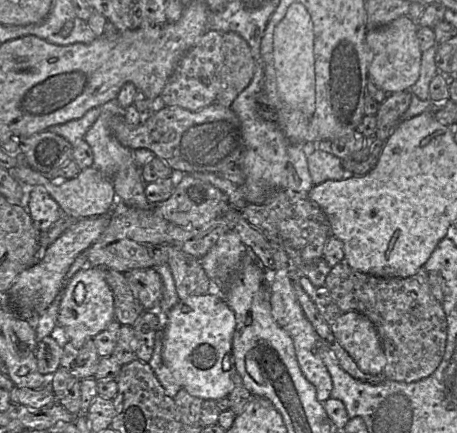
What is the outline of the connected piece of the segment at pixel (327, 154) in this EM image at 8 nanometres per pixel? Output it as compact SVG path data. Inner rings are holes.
M307 143L302 147L307 156L309 173L314 185L345 178L346 170L339 157L330 151L316 148L316 143Z

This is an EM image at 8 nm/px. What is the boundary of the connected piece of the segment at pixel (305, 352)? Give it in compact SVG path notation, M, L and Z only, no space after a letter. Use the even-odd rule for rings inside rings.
M280 269L273 273L267 273L267 282L270 284L270 304L272 316L275 321L287 331L294 343L297 361L304 376L317 390L319 402L325 402L331 396L333 383L331 375L318 353L318 347L322 338L314 329L312 323L305 316L293 290L293 280L291 280L287 269Z

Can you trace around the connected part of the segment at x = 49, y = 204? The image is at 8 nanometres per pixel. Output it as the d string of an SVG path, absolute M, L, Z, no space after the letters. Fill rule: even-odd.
M40 185L31 188L26 209L39 232L47 231L62 213L55 199Z

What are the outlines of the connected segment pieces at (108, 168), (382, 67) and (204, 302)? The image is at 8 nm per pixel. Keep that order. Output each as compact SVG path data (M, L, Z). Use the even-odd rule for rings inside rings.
M116 101L106 103L101 106L102 111L93 125L88 129L84 140L92 148L94 163L93 167L100 170L108 177L114 187L115 194L128 206L148 209L153 207L145 197L145 181L141 176L141 169L136 165L131 149L123 146L112 134L110 121L112 116L121 113L123 110Z
M401 16L387 25L367 31L366 43L371 63L368 74L388 95L410 90L420 76L421 56L417 37L418 25L408 16Z
M207 293L191 295L179 300L166 316L161 316L161 326L164 332L162 360L181 388L203 400L218 401L228 397L234 386L233 375L237 373L232 352L232 339L236 328L236 319L233 310L229 307L224 297Z

